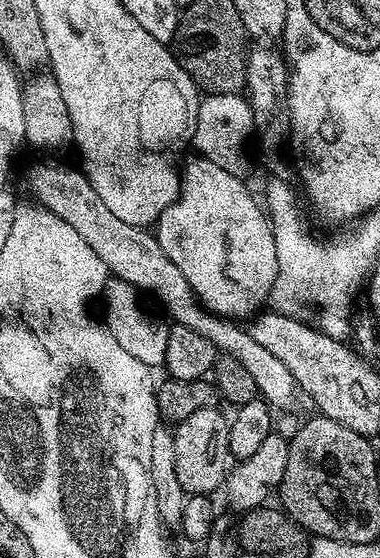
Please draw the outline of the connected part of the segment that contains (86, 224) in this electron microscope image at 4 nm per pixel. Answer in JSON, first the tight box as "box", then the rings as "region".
{"box":[30,161,300,410],"region":[[[46,161],[32,166],[30,189],[34,192],[33,200],[42,208],[52,211],[52,215],[64,219],[68,227],[73,227],[84,238],[84,243],[88,243],[88,247],[92,247],[92,251],[100,255],[100,259],[113,276],[132,283],[143,294],[151,293],[170,312],[169,320],[173,324],[189,327],[192,331],[204,335],[204,339],[208,339],[218,348],[219,354],[240,359],[240,363],[252,374],[252,379],[256,379],[258,392],[267,405],[275,410],[292,408],[294,400],[300,397],[300,390],[288,367],[276,359],[267,348],[260,347],[246,327],[235,320],[210,312],[198,300],[188,279],[184,279],[184,271],[180,271],[180,267],[176,267],[176,263],[168,259],[157,236],[149,228],[124,223],[124,219],[116,219],[116,215],[108,211],[108,206],[100,203],[100,195],[92,191],[85,172],[75,169],[69,169],[66,165],[49,165]]]}

